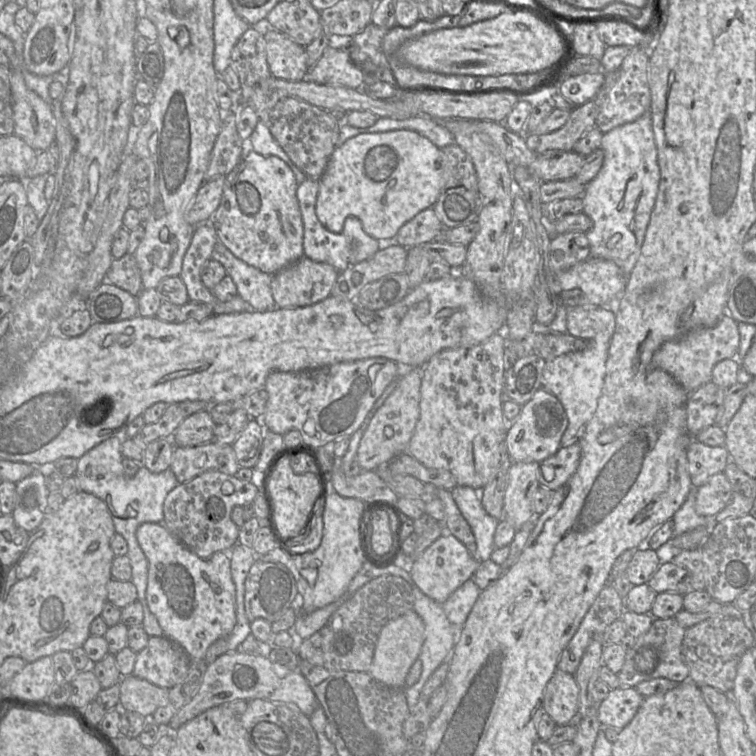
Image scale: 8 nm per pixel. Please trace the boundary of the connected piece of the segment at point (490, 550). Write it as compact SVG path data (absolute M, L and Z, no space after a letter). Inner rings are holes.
M457 485L450 491L459 511L474 534L477 559L480 562L491 559L496 564L503 565L509 556L510 547L495 548L494 533L499 520L490 516L484 509L480 491L461 485Z

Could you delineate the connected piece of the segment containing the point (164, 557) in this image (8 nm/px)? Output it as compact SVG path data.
M163 523L141 524L136 537L148 560L146 600L150 611L156 616L165 637L180 645L193 662L203 662L210 645L228 636L236 625L236 589L229 552L218 551L209 558L200 558L174 537Z

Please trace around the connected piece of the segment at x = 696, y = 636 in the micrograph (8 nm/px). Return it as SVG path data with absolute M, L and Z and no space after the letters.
M733 603L723 605L717 615L685 630L682 659L689 669L689 680L698 687L712 686L731 696L738 663L753 645L754 638L744 623L742 611Z

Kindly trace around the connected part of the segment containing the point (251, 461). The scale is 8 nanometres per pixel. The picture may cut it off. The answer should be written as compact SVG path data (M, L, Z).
M250 419L232 444L240 467L253 469L256 466L261 454L265 431L261 419Z

